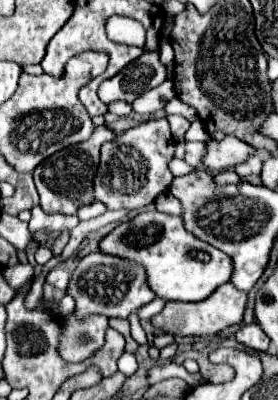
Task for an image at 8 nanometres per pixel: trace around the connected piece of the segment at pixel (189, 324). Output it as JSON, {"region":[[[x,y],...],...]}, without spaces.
{"region":[[[226,282],[226,284],[218,286],[210,298],[206,298],[202,302],[170,302],[170,304],[166,304],[166,308],[152,318],[152,326],[162,332],[174,334],[174,336],[210,336],[210,334],[224,330],[226,326],[242,322],[244,306],[246,306],[246,292],[240,292],[232,284]]]}

